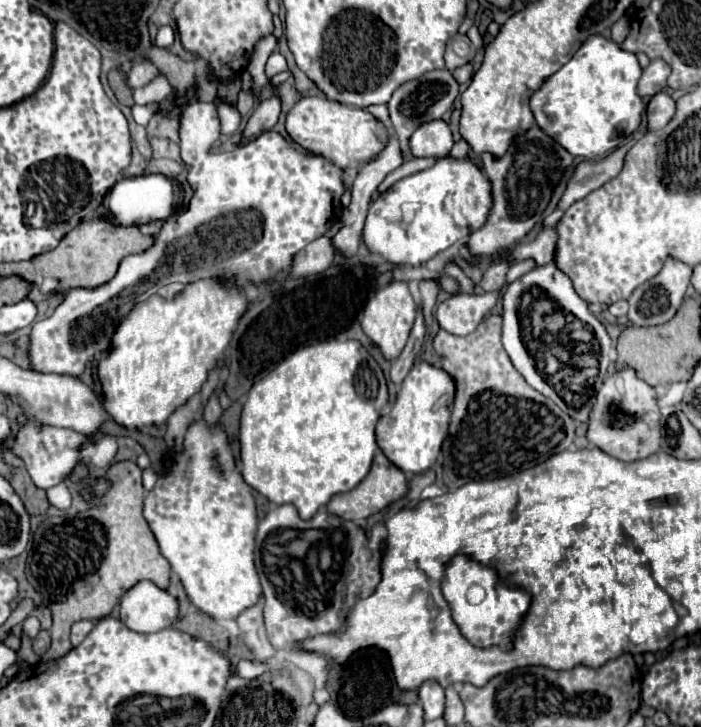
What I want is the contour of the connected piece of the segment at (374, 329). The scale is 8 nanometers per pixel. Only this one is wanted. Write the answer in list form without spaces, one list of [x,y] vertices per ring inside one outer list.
[[[397,280],[389,282],[385,288],[375,292],[371,300],[367,300],[367,308],[363,308],[363,316],[361,316],[361,326],[363,326],[363,332],[381,348],[385,358],[393,360],[401,354],[415,320],[415,308],[417,304],[409,294],[407,282],[397,282]]]

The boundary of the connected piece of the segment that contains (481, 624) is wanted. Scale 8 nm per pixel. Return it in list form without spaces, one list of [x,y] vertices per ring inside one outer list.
[[[455,556],[449,562],[441,588],[445,600],[453,610],[455,624],[471,644],[481,648],[495,644],[511,648],[513,632],[529,608],[529,594],[525,590],[507,588],[503,582],[499,582],[495,570],[471,560],[469,556]]]

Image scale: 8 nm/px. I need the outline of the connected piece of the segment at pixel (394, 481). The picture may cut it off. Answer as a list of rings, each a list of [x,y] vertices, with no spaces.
[[[381,450],[375,452],[375,460],[371,464],[371,472],[351,490],[351,492],[341,492],[339,496],[333,496],[327,504],[327,510],[343,520],[353,520],[353,522],[359,522],[359,520],[365,520],[369,518],[371,514],[375,512],[381,512],[383,508],[387,508],[391,502],[403,498],[407,494],[409,486],[407,486],[407,478],[405,474],[395,468]]]

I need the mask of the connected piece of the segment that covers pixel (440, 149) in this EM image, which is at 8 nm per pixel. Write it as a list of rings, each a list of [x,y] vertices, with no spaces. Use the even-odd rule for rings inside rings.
[[[431,120],[415,130],[415,134],[409,140],[409,146],[411,146],[411,154],[419,158],[445,156],[453,146],[451,130],[445,120]]]

